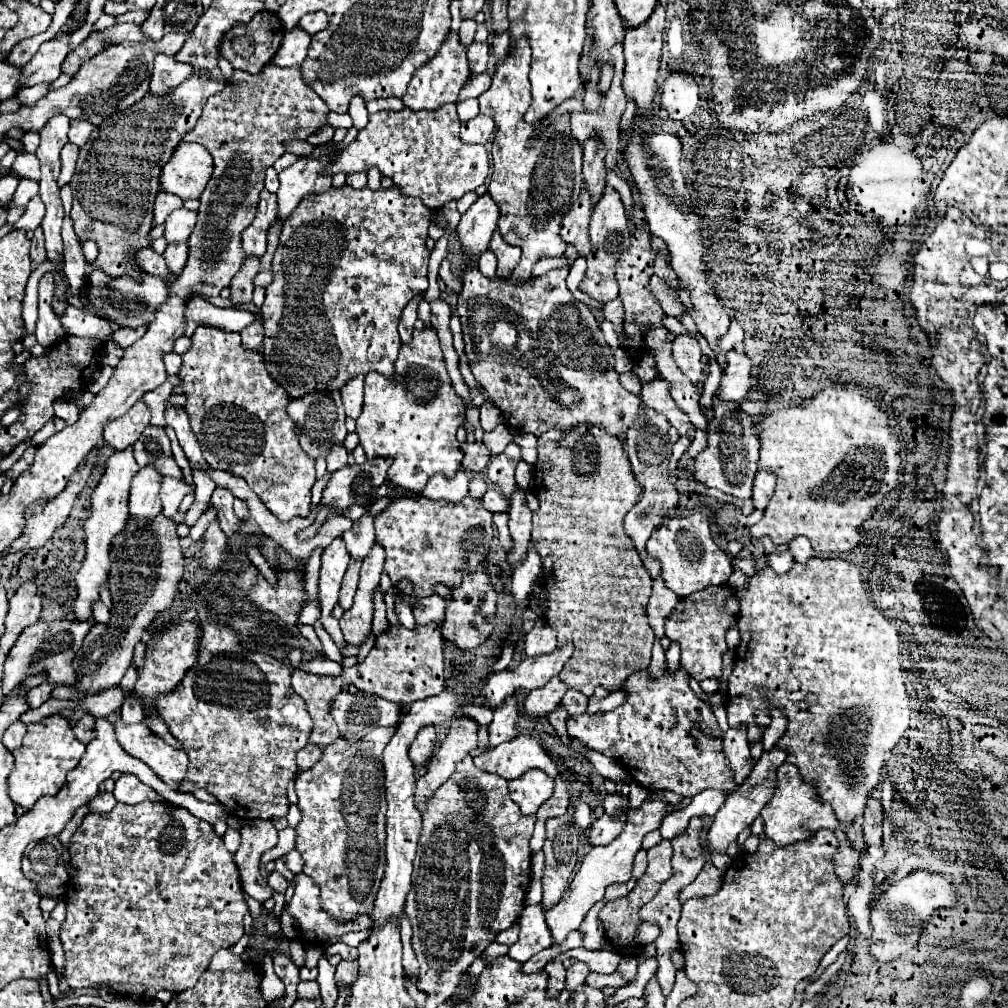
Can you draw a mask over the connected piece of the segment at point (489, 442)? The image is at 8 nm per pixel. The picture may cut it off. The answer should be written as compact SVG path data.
M502 422L498 424L492 432L484 433L484 446L492 452L492 454L500 454L510 442L512 442L512 430Z

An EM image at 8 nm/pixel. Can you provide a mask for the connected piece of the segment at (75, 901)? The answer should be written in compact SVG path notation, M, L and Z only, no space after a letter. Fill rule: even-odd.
M164 802L152 804L136 804L136 806L126 806L126 804L116 804L112 812L108 814L86 814L80 828L74 832L72 842L70 842L70 854L72 854L72 864L78 866L78 876L72 878L72 884L76 886L78 892L68 892L68 910L66 910L66 920L60 928L60 940L66 952L66 980L70 988L80 988L80 986L94 986L94 984L108 984L112 986L120 996L130 998L134 1002L148 1002L156 996L160 990L168 992L182 992L188 988L194 988L198 982L200 974L208 968L212 956L220 948L228 948L236 944L244 936L244 916L248 914L248 904L242 894L240 886L240 876L236 870L236 864L232 860L232 854L226 850L222 838L216 836L214 828L192 816L186 808L172 808Z

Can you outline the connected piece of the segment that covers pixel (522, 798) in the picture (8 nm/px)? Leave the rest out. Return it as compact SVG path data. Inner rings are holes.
M528 770L524 776L510 780L508 790L524 814L536 814L540 804L552 796L554 782L540 770Z

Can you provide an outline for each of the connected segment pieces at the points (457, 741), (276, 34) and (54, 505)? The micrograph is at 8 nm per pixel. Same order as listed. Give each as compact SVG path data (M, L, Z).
M458 718L452 722L450 734L442 742L440 750L432 756L428 772L416 782L416 806L420 812L432 798L432 792L436 792L450 778L456 762L462 760L470 750L478 748L476 732L478 726L470 718Z
M262 10L260 14L256 14L248 24L234 24L228 34L224 36L222 44L220 44L220 56L224 56L234 70L244 70L250 74L260 72L276 54L276 50L280 48L282 36L284 36L284 26L280 22L280 18L268 10Z
M94 448L86 456L86 462L82 464L82 468L78 468L72 474L72 478L70 478L68 486L64 488L64 492L60 492L50 502L38 502L38 504L34 504L32 508L26 510L24 534L28 534L28 544L24 548L40 548L42 544L46 544L46 540L52 536L52 532L68 518L78 492L84 488L86 478L90 476L90 468L94 464L96 450L98 448Z

